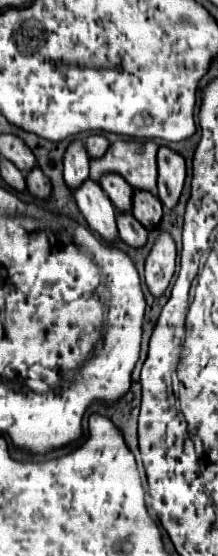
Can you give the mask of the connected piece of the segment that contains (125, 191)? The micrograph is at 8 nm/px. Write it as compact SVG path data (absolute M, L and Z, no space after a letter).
M104 173L100 177L100 187L106 191L106 195L118 207L118 211L130 211L130 207L132 207L132 187L126 183L126 179L122 175Z

